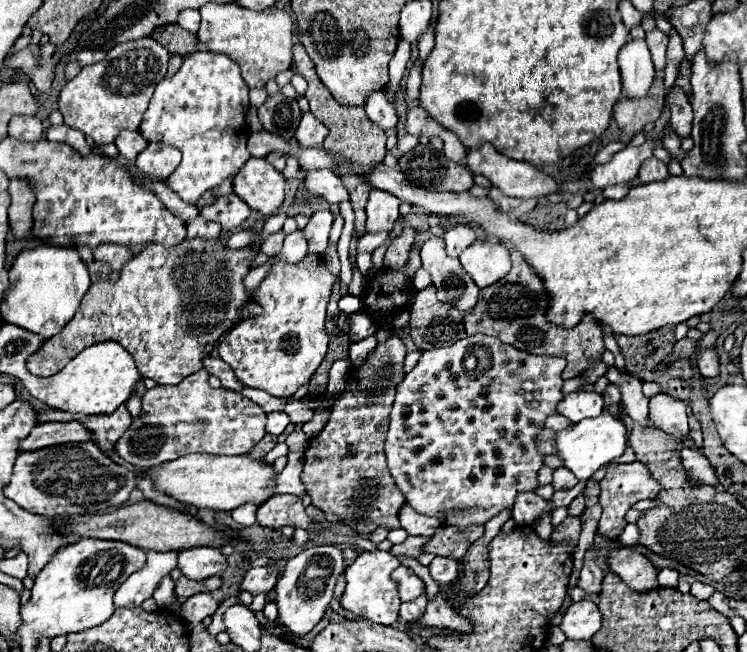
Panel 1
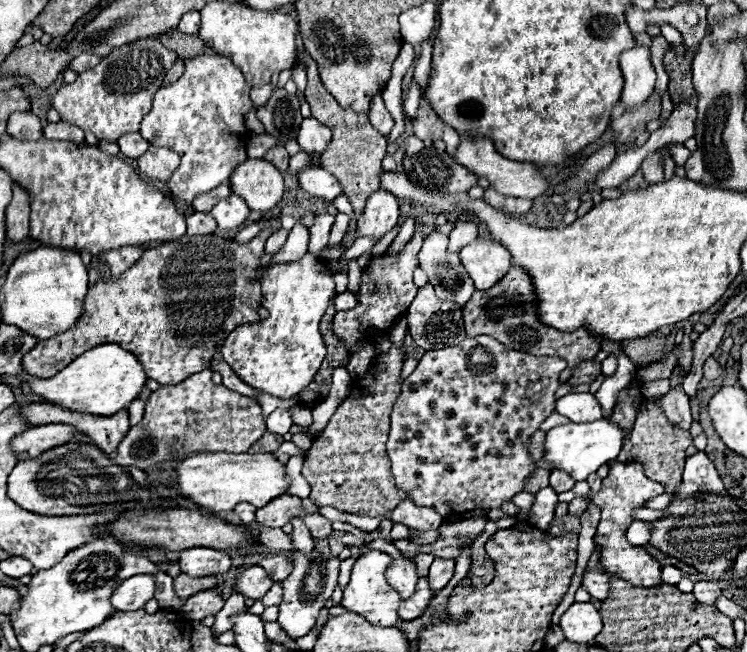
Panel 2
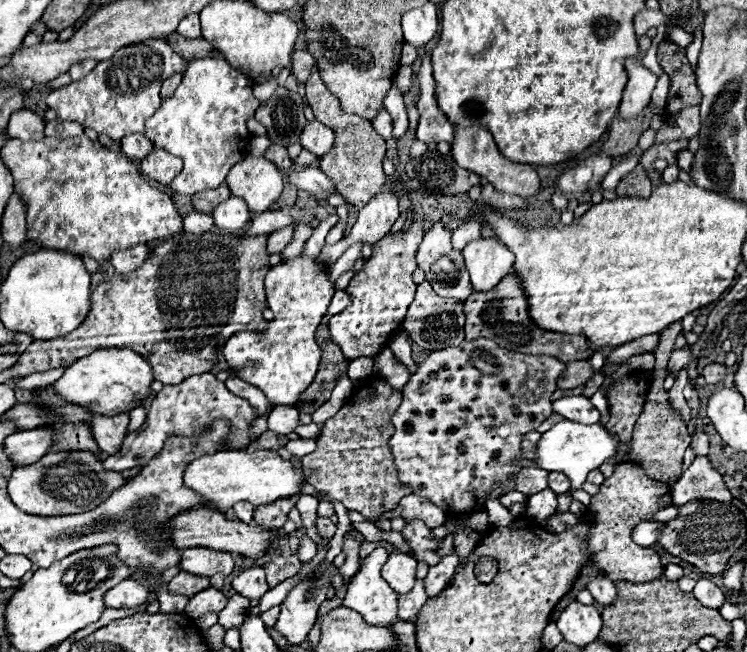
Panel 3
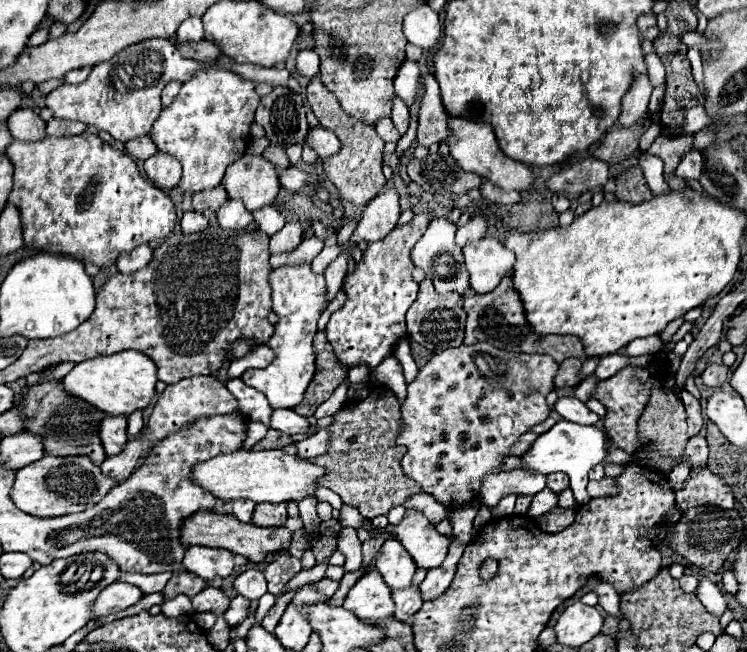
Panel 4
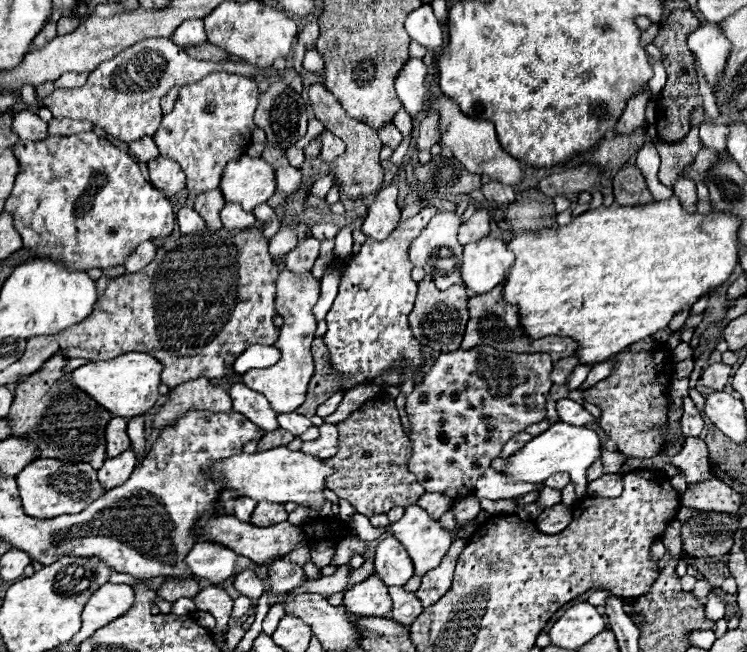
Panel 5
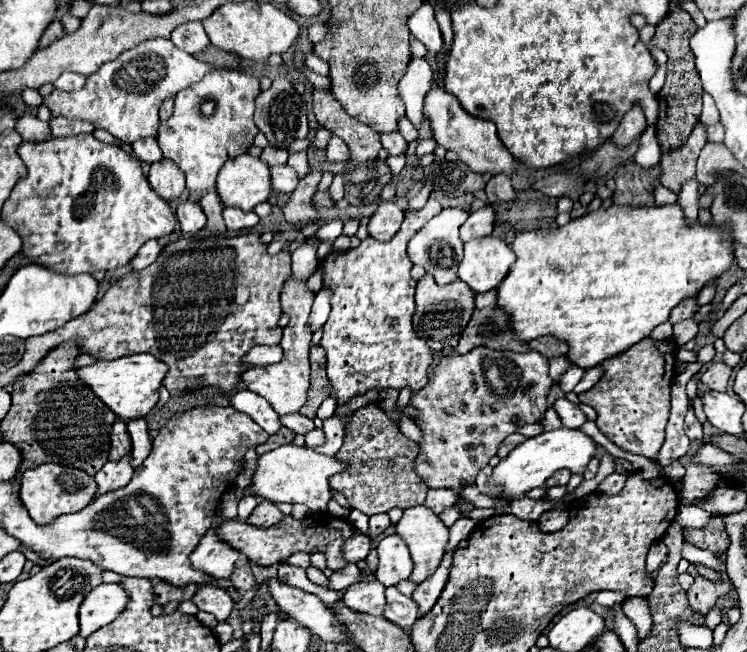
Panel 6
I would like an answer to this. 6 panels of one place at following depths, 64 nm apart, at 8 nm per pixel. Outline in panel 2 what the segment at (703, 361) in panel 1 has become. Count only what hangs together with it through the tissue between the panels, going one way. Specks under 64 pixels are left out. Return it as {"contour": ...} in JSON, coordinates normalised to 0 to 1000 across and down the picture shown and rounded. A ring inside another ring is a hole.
{"contour":[[[950,546],[948,552],[945,552],[945,558],[942,558],[942,580],[945,583],[959,583],[959,580],[964,580],[967,577],[967,561]]]}

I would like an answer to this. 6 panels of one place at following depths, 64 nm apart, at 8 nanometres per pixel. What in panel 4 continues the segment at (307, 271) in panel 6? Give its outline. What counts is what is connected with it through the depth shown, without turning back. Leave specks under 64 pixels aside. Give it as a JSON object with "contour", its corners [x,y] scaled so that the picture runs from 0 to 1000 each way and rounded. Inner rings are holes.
{"contour":[[[407,365],[396,383],[387,388],[378,388],[361,393],[364,411],[380,406],[396,408],[396,405],[418,405],[418,399],[428,390],[434,380],[434,371],[428,365]]]}

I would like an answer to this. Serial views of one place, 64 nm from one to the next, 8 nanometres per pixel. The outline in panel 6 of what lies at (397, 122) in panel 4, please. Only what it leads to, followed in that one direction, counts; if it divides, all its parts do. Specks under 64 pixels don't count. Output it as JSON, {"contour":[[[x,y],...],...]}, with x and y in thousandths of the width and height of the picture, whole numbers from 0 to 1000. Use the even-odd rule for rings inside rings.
{"contour":[[[538,181],[538,184],[533,187],[533,196],[535,196],[535,206],[538,206],[546,218],[560,215],[560,199],[546,187],[546,181]]]}

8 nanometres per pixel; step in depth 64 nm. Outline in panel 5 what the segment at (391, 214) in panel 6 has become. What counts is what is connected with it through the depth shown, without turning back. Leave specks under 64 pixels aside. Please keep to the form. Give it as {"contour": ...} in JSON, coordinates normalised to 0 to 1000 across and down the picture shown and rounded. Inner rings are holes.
{"contour":[[[527,282],[514,285],[501,313],[493,319],[493,328],[485,344],[485,356],[498,368],[517,368],[535,340],[535,319],[530,310],[533,288]]]}

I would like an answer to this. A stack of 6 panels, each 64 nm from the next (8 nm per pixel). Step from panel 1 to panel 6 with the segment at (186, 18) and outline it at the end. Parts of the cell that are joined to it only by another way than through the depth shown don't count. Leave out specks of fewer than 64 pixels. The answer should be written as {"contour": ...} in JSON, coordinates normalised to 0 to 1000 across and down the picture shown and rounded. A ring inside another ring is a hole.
{"contour":[[[249,34],[249,37],[238,40],[230,49],[228,61],[233,71],[238,71],[254,83],[265,83],[265,77],[276,77],[276,71],[281,71],[270,34]]]}

